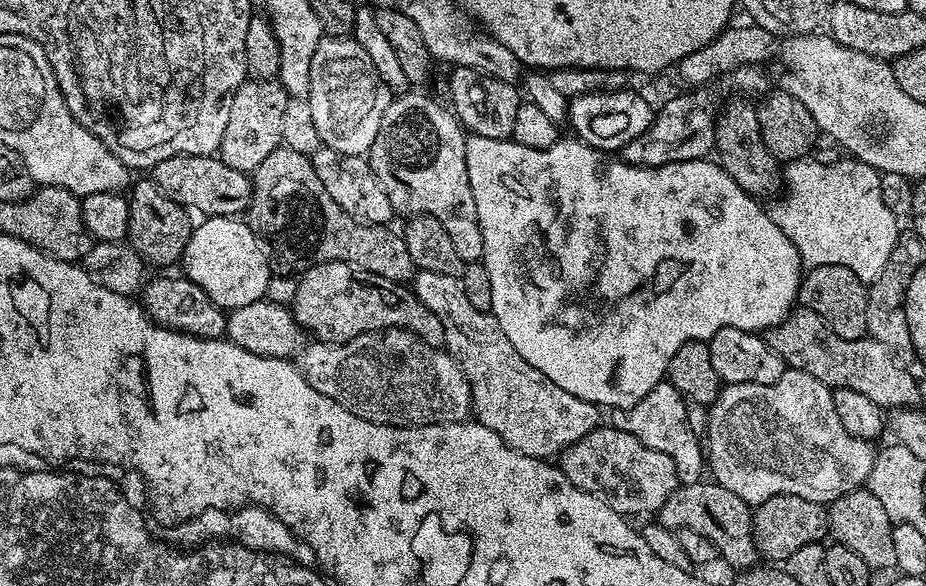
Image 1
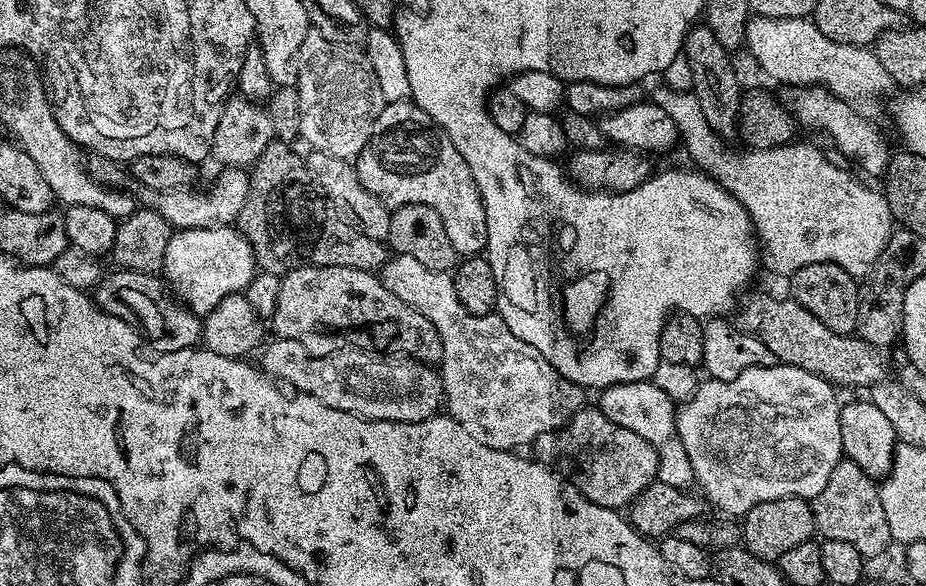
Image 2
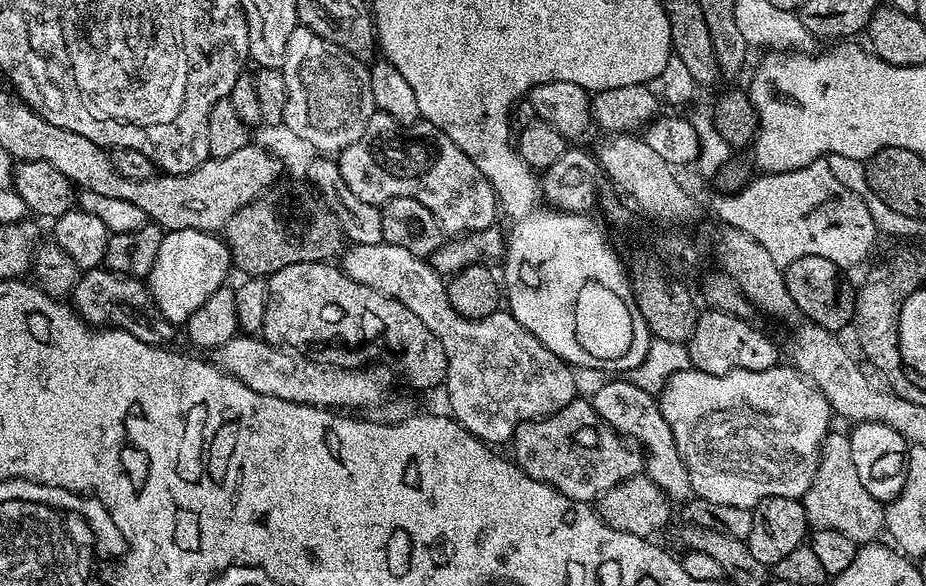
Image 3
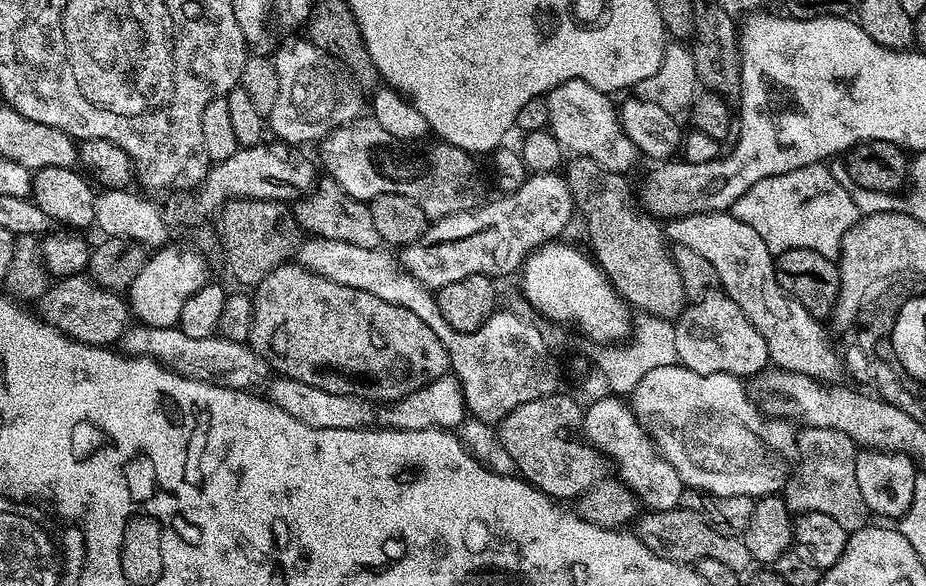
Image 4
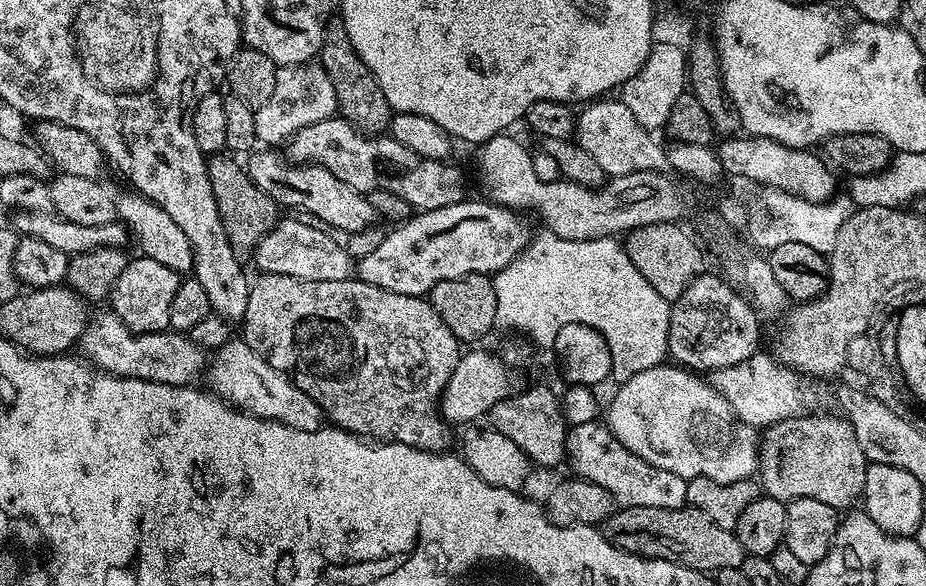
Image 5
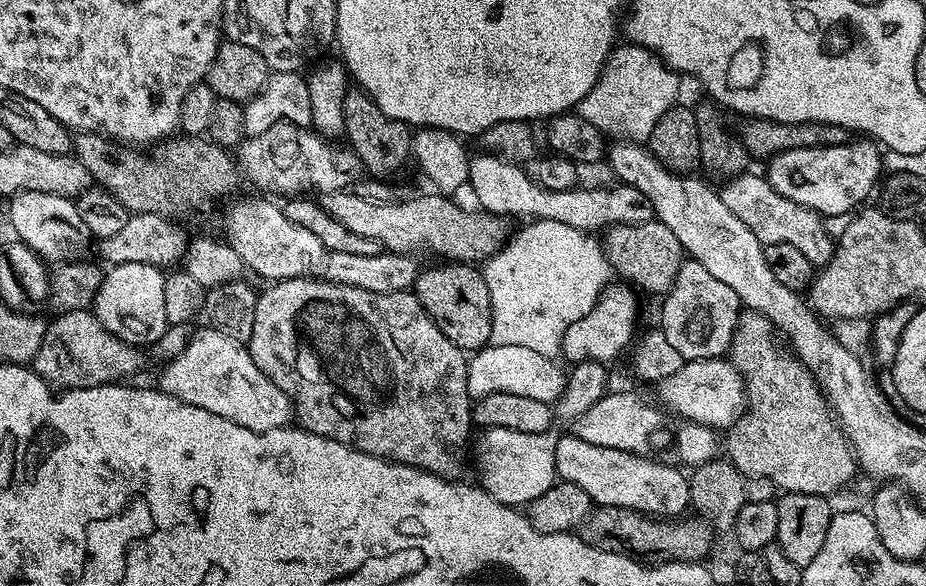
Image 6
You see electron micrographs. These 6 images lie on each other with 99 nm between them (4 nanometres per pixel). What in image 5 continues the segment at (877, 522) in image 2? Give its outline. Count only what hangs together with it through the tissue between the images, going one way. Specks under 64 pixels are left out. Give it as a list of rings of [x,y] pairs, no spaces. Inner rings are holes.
[[[809,414],[796,420],[783,420],[767,429],[766,447],[760,453],[758,469],[759,483],[767,495],[785,502],[798,498],[818,498],[818,502],[826,502],[826,506],[837,510],[851,509],[855,505],[852,503],[855,500],[857,503],[863,497],[869,463],[862,454],[862,446],[858,446],[858,438],[843,416],[824,415],[828,414]]]

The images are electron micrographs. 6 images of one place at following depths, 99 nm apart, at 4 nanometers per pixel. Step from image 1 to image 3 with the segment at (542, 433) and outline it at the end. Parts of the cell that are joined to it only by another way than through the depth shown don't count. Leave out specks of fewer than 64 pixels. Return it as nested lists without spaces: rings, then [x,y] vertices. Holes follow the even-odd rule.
[[[352,244],[345,247],[342,253],[342,267],[347,276],[354,278],[354,282],[362,282],[362,286],[370,286],[370,290],[378,290],[378,294],[402,302],[406,310],[414,310],[424,325],[430,326],[448,356],[446,385],[451,415],[466,431],[475,434],[485,444],[497,446],[503,440],[504,443],[511,441],[522,422],[552,416],[571,400],[577,399],[576,376],[564,365],[567,363],[561,357],[551,352],[537,336],[530,334],[530,330],[519,324],[507,310],[495,312],[481,320],[462,318],[462,314],[450,306],[445,277],[435,272],[425,257],[410,254],[410,250],[402,250],[402,246],[393,244]]]

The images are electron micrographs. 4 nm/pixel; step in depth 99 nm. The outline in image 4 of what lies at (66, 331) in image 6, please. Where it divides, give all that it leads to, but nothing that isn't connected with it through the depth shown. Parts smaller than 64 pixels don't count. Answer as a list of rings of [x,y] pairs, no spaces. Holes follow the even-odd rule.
[[[136,322],[124,331],[118,344],[129,356],[150,356],[182,376],[192,376],[196,380],[204,380],[207,384],[217,384],[223,388],[252,390],[257,387],[255,384],[263,385],[269,379],[270,366],[254,349],[247,343],[228,341],[219,334],[190,338],[180,327],[159,328]]]

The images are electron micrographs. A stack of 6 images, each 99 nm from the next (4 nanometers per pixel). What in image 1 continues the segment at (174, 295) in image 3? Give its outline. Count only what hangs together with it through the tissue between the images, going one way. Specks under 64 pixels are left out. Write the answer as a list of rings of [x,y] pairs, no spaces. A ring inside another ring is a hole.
[[[209,216],[195,225],[182,257],[183,275],[193,280],[218,307],[231,310],[265,299],[273,276],[270,256],[259,236],[243,219]],[[201,223],[201,224],[200,224]],[[265,252],[265,253],[264,253]]]

